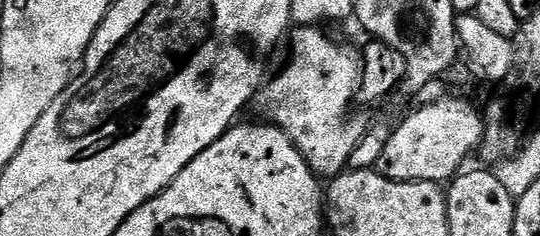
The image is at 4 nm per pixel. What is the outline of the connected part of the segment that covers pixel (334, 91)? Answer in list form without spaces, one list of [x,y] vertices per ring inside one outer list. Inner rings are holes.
[[[300,27],[291,34],[292,58],[284,70],[277,72],[255,94],[254,105],[261,113],[263,120],[270,125],[276,125],[298,147],[298,151],[306,159],[306,163],[320,179],[339,177],[345,172],[354,147],[358,147],[360,136],[365,131],[363,124],[348,121],[348,104],[358,97],[360,75],[362,72],[362,53],[352,45],[343,45],[335,41],[328,33],[323,33],[320,27]]]

